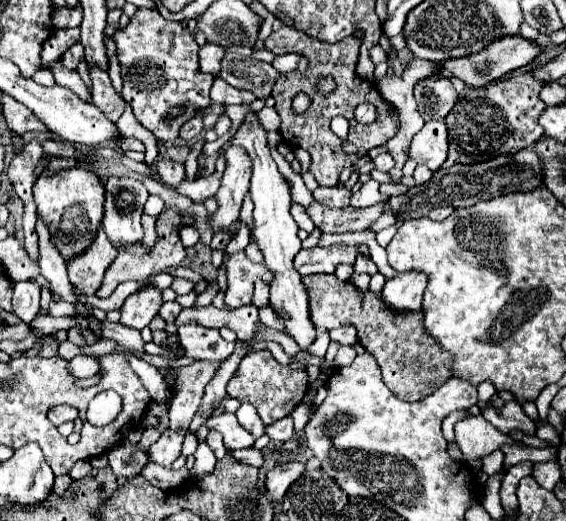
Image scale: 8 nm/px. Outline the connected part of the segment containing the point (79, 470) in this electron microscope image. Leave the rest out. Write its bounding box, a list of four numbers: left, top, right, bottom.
[68,460,92,480]

